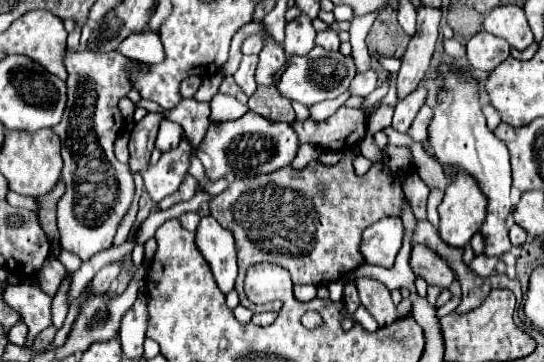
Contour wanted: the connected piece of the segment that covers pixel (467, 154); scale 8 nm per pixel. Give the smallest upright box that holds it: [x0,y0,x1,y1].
[429,67,512,256]

